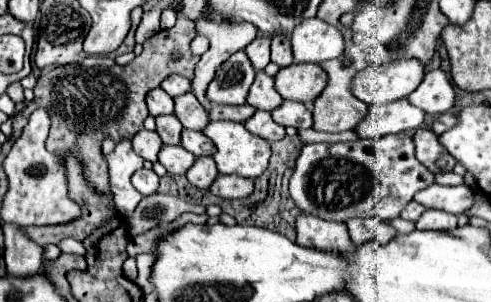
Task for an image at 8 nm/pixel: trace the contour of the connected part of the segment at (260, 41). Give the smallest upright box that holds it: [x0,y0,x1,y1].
[245,36,271,70]

